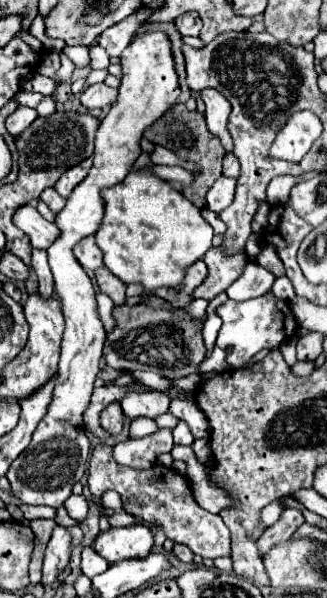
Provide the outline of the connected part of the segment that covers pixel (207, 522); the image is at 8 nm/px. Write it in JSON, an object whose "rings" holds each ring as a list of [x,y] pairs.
{"rings":[[[96,444],[88,468],[88,488],[96,506],[102,506],[104,492],[118,492],[122,498],[122,510],[144,520],[146,524],[160,526],[168,540],[188,546],[202,558],[214,560],[218,556],[230,556],[230,532],[226,524],[218,514],[210,514],[198,506],[186,476],[182,476],[174,468],[166,468],[162,464],[154,464],[146,470],[122,466],[114,460],[110,444]]]}

